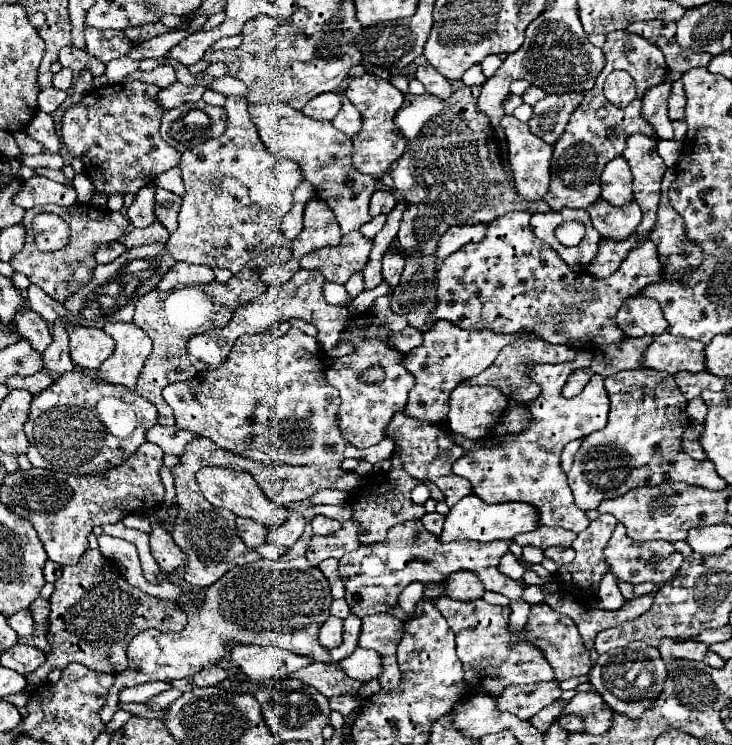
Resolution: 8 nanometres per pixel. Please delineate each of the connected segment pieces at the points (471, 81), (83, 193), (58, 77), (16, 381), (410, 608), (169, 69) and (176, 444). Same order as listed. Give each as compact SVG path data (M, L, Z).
M480 64L472 66L470 70L466 70L466 72L464 72L464 76L462 76L462 82L464 82L466 86L474 86L474 84L484 84L484 82L486 82L486 76L482 74L482 70L480 70Z
M86 174L74 176L72 186L74 186L76 192L78 192L78 202L90 202L90 198L92 198L94 192L92 192L92 182L90 182L90 178L88 178Z
M62 68L58 74L54 74L54 80L52 80L52 84L60 90L70 90L72 82L74 82L74 74L68 68Z
M36 372L32 376L10 376L4 384L8 390L28 390L30 394L38 394L46 388L50 388L54 378L48 372Z
M420 582L408 584L408 588L404 588L404 592L400 594L400 600L398 600L400 608L402 608L404 612L412 614L412 612L414 612L414 604L422 598L422 592L424 592L424 586L422 586Z
M158 66L156 70L152 72L142 72L142 70L136 70L128 76L128 80L132 78L142 78L144 82L148 84L158 84L160 88L168 88L170 84L176 82L176 68L174 66Z
M154 426L152 430L148 430L146 434L148 442L152 444L158 444L166 454L174 454L174 456L180 456L186 448L186 444L190 444L196 434L194 432L186 432L186 430L180 430L176 426L170 426L170 428L162 428L162 426Z

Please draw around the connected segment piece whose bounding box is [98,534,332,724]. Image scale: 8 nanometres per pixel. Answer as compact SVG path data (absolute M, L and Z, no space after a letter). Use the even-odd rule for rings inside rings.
M102 534L98 538L98 544L106 558L118 560L128 570L132 586L142 588L142 592L156 598L170 598L172 602L184 604L184 612L188 616L188 624L180 634L162 634L158 630L148 630L138 634L128 644L130 664L122 674L116 676L106 704L100 710L100 718L104 724L108 724L114 716L112 708L118 708L118 694L126 686L194 676L212 664L220 664L232 644L276 646L294 654L310 656L316 662L330 662L328 650L318 642L318 630L330 616L330 584L320 568L308 566L306 558L258 560L240 568L232 568L220 582L216 582L212 588L206 588L198 602L192 602L184 594L184 590L168 578L162 578L156 584L148 582L140 566L138 550L132 542Z

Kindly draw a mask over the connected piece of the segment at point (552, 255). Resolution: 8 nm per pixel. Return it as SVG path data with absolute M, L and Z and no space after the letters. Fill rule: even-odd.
M508 212L488 224L482 242L466 244L444 260L436 272L438 308L420 330L426 332L438 318L444 318L472 330L532 330L552 344L620 346L626 336L614 320L618 308L626 298L636 296L640 288L662 278L656 246L642 240L612 276L598 280L590 274L574 274L552 246L532 236L528 222L528 212Z

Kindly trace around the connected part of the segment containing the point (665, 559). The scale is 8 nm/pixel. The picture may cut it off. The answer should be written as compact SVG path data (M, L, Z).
M622 524L616 526L608 546L604 548L604 556L608 560L610 572L630 584L640 584L640 582L654 582L658 586L668 584L672 580L682 564L682 554L674 550L674 546L666 540L652 540L652 542L634 542L626 536L626 528Z

